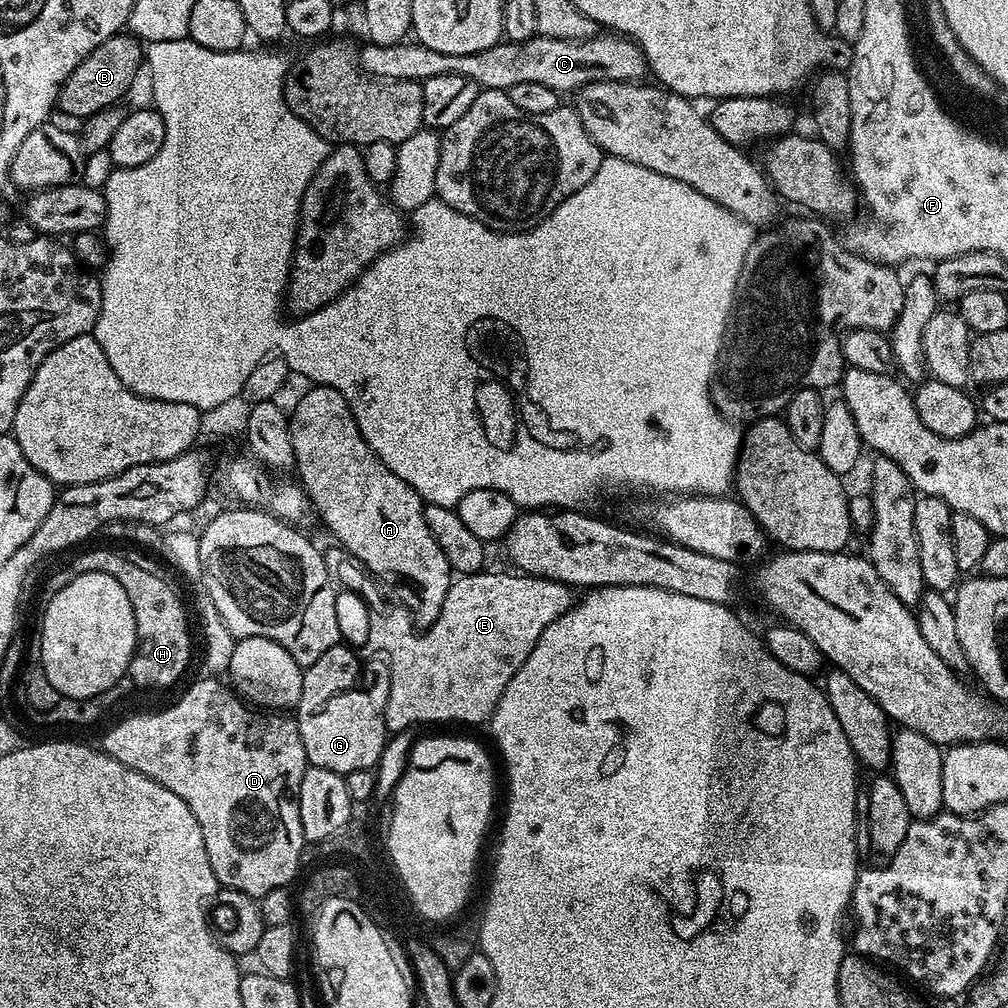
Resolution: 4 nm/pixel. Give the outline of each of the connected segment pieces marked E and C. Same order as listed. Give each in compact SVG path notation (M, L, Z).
M331 547L323 549L326 570L341 589L349 588L364 599L368 607L368 640L378 651L384 652L380 654L390 674L390 694L384 711L384 725L392 734L411 724L424 724L427 720L457 720L460 724L491 721L492 712L498 706L510 678L514 678L522 662L530 658L530 650L534 650L538 638L542 638L542 630L569 612L574 603L573 589L567 584L543 580L541 576L513 574L511 571L481 570L469 576L457 575L446 594L446 602L442 602L438 618L430 627L417 630L407 608L384 601L377 581L358 562L358 558L354 558L344 548Z
M597 34L587 40L564 40L561 36L534 35L517 44L501 42L486 50L478 50L474 54L438 54L438 50L430 50L419 42L405 42L394 46L378 46L365 43L358 52L358 63L367 76L375 76L378 80L419 80L438 78L438 74L458 74L462 78L470 78L481 90L493 88L507 92L510 86L519 86L522 82L539 82L541 86L550 86L550 90L561 94L575 94L580 89L594 82L640 82L648 72L648 63L644 51L619 34Z

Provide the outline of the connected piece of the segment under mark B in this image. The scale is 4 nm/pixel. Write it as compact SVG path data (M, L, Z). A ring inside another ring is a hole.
M132 34L112 36L102 42L66 78L56 99L59 111L68 116L83 118L90 114L98 114L98 110L110 108L121 103L120 99L132 88L136 75L142 72L142 44Z

